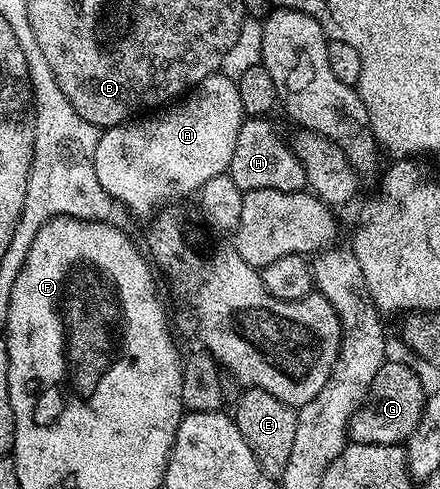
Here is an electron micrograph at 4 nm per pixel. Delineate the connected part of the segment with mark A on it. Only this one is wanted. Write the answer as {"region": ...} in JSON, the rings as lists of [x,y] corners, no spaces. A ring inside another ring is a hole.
{"region":[[[220,72],[207,76],[180,100],[148,116],[102,129],[95,150],[99,184],[122,207],[133,210],[149,210],[164,198],[196,195],[211,176],[228,171],[235,152],[235,136],[239,136],[245,117],[236,81]]]}

